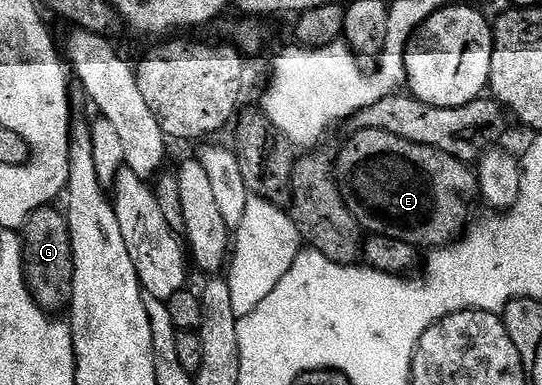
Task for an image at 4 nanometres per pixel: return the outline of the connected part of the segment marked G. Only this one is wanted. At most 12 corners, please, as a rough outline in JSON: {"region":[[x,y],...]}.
{"region":[[36,209],[20,229],[22,269],[48,314],[69,309],[74,281],[65,211]]}

